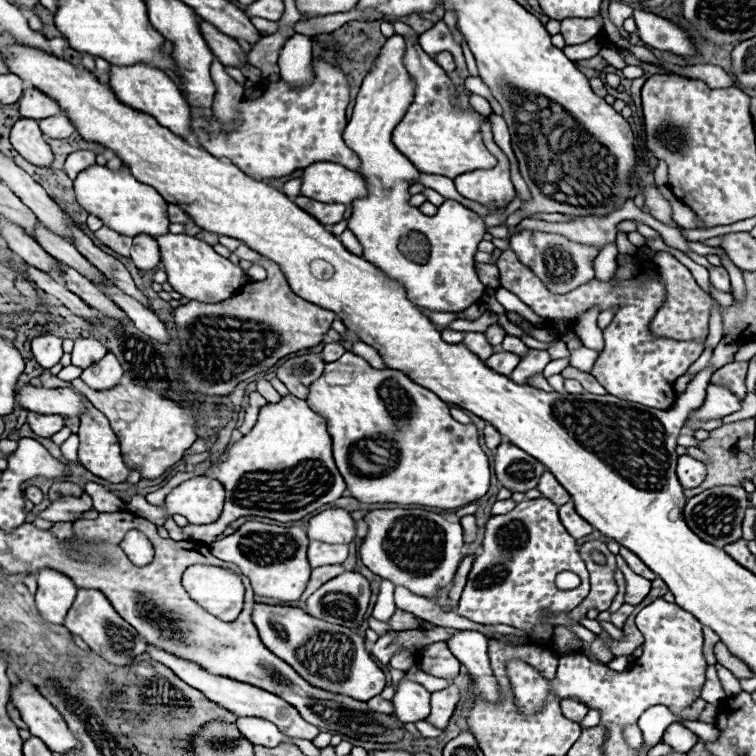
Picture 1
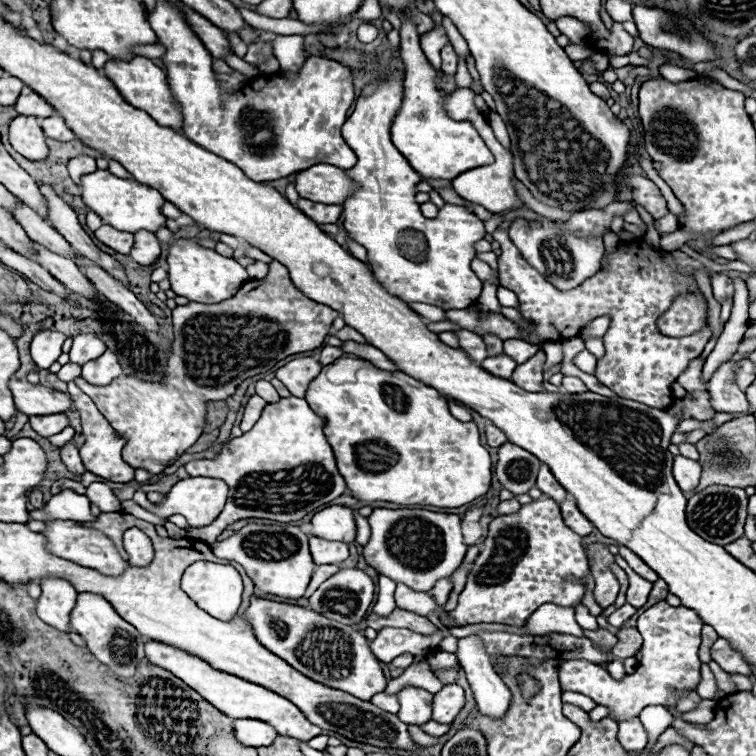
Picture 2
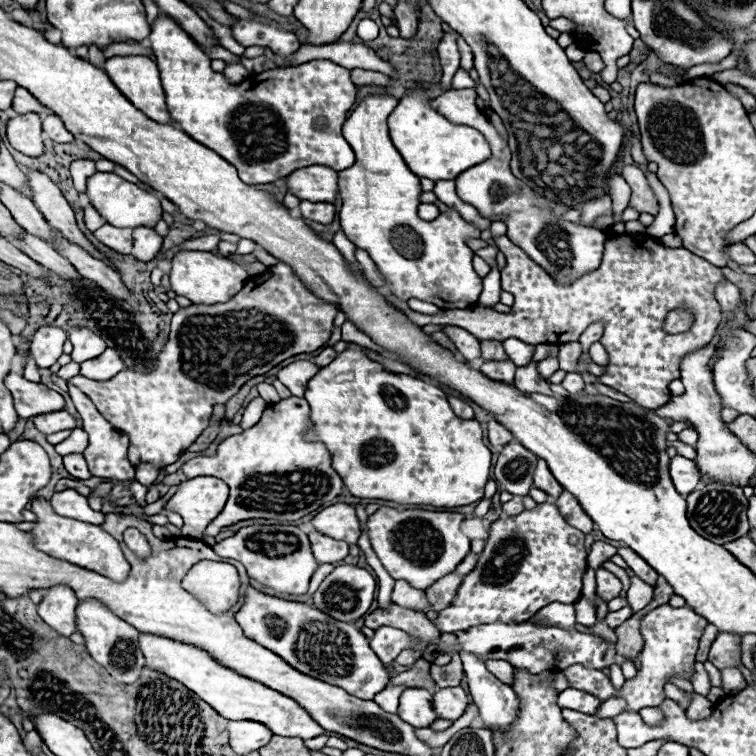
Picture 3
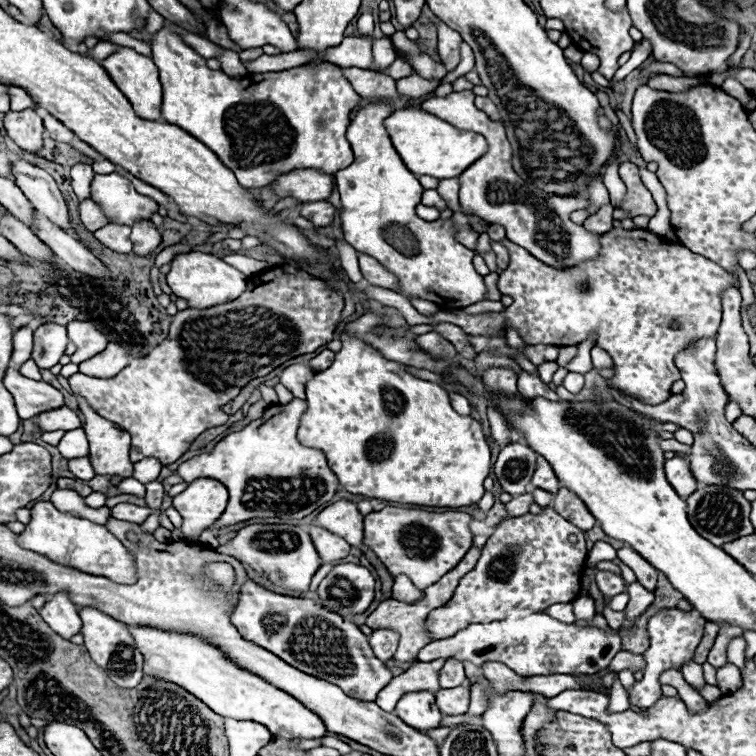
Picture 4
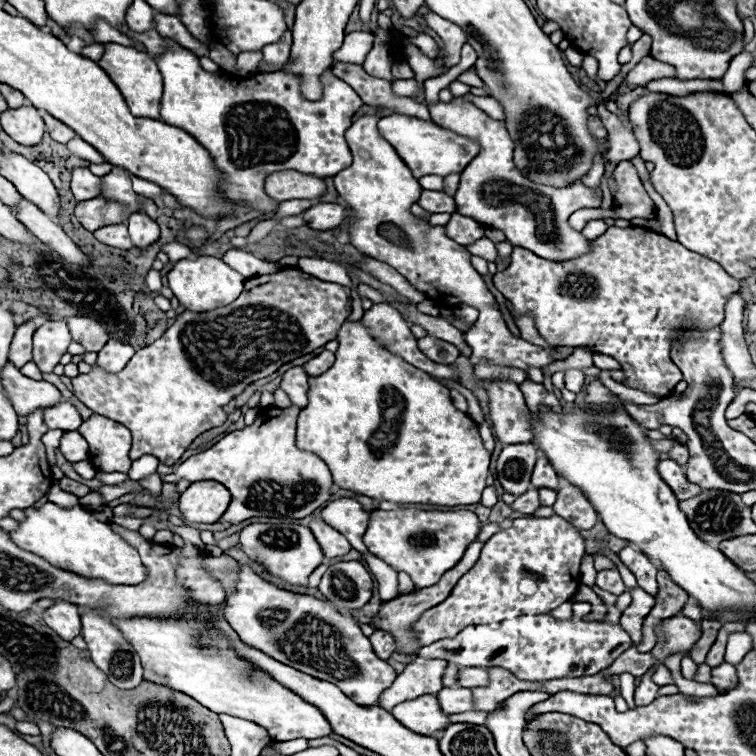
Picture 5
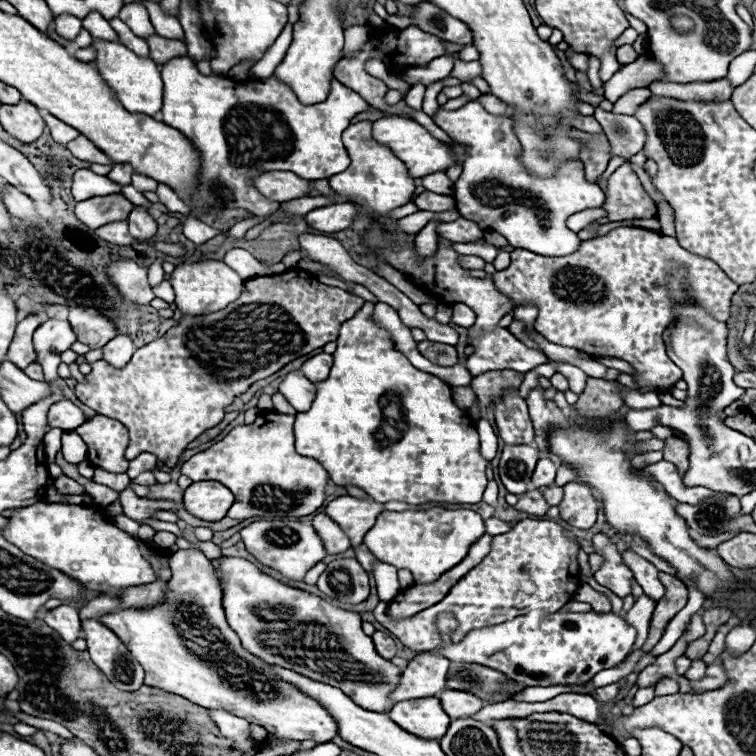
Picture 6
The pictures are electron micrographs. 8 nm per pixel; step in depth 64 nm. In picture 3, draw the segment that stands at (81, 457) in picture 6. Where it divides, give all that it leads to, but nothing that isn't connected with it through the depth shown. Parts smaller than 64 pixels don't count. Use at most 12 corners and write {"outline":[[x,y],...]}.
{"outline":[[74,428],[64,442],[56,444],[62,456],[82,454],[88,434]]}

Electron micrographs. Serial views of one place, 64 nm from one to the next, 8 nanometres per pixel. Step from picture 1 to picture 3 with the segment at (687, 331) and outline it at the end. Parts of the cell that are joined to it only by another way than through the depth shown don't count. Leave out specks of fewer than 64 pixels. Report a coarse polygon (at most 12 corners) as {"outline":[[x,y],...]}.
{"outline":[[684,310],[670,312],[664,330],[680,334],[692,326],[692,314]]}

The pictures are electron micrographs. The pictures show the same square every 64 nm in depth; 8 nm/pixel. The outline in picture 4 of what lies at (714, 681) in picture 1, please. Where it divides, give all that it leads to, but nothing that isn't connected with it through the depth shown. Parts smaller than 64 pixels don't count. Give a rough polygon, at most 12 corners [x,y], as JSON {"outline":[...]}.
{"outline":[[692,662],[682,664],[686,682],[700,688],[706,684],[702,666]]}

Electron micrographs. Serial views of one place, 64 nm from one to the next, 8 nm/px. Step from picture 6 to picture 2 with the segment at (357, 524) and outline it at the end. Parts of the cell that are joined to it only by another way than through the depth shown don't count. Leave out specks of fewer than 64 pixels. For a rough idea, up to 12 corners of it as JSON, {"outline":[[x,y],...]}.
{"outline":[[330,506],[312,518],[312,534],[354,542],[354,510]]}

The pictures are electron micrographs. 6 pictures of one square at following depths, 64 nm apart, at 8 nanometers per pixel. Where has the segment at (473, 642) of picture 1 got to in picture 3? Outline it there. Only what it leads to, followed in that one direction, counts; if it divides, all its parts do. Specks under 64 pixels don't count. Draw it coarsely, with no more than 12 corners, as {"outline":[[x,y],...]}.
{"outline":[[462,654],[470,694],[486,728],[510,728],[520,696],[486,664]]}

